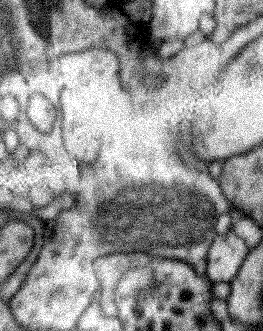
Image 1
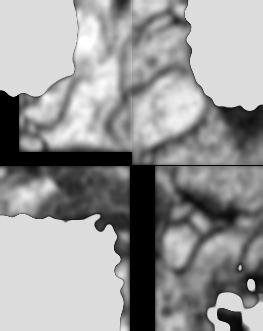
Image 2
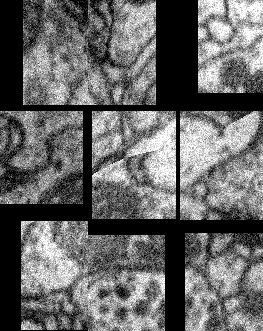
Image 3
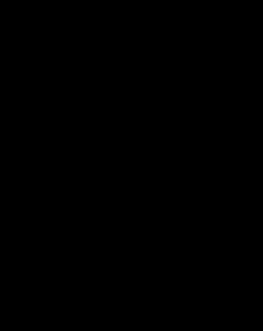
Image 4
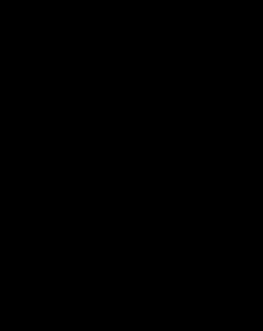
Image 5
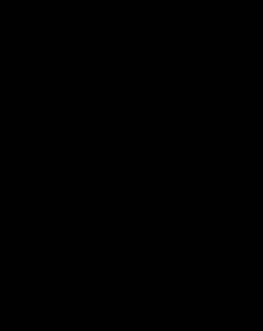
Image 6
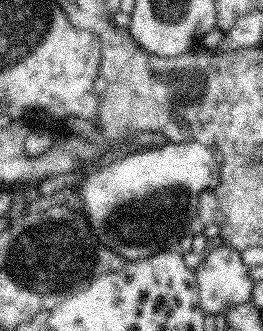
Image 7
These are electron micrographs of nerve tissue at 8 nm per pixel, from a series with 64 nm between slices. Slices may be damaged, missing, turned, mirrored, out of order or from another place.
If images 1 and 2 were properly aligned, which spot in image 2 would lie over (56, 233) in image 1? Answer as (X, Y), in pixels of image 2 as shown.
(9, 206)

